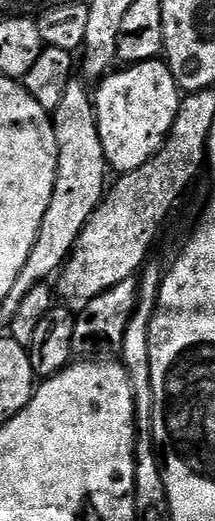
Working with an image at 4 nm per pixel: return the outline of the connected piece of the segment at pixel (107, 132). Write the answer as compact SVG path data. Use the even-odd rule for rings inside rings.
M162 58L133 63L122 69L101 79L93 93L103 154L109 167L118 174L136 171L164 146L182 97L168 63Z

